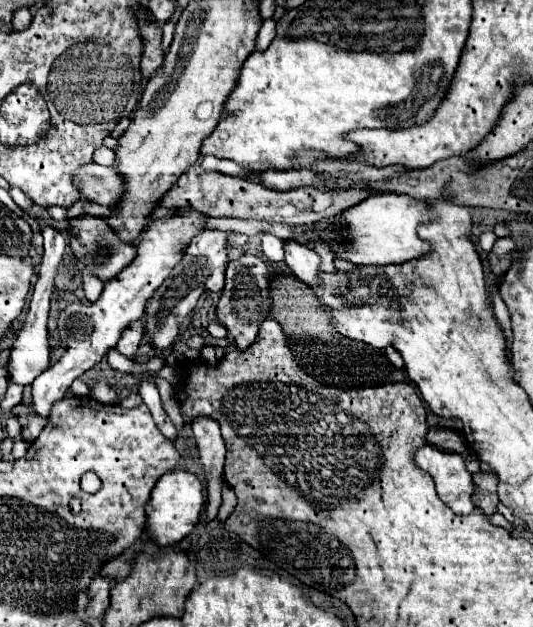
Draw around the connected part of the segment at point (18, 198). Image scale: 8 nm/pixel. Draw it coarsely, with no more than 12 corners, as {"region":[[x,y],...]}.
{"region":[[9,189],[13,201],[25,211],[35,205],[21,189]]}

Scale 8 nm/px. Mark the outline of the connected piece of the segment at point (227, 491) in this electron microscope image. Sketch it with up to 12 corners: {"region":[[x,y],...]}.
{"region":[[223,483],[223,503],[217,517],[225,521],[235,509],[233,489]]}

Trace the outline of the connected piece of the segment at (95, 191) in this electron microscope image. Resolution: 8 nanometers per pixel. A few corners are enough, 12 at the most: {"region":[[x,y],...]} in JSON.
{"region":[[115,167],[79,169],[83,197],[115,207],[125,181]]}

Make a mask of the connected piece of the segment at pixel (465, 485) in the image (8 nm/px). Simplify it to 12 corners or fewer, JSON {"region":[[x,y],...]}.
{"region":[[427,443],[413,459],[453,513],[475,511],[473,477],[459,453]]}

